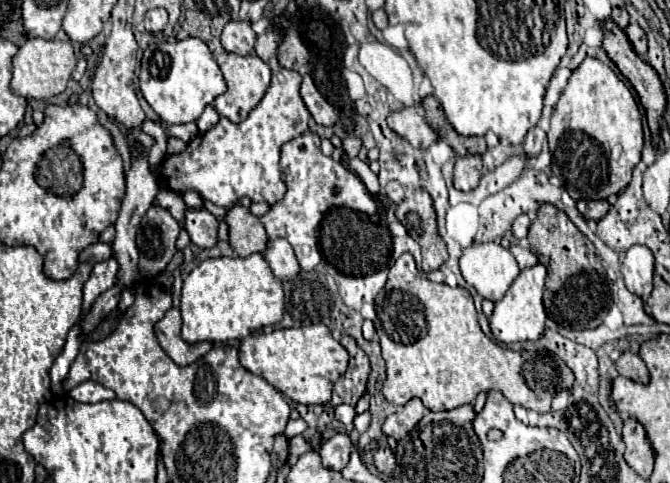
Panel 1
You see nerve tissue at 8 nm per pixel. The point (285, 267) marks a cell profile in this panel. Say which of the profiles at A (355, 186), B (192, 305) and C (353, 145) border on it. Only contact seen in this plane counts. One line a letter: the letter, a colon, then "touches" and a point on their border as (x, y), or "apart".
A: touches (291, 247)
B: touches (270, 267)
C: apart

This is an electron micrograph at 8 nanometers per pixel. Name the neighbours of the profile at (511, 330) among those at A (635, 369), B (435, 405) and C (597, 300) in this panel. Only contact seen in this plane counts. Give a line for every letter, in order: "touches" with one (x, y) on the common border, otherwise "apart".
A: apart
B: touches (498, 342)
C: touches (542, 297)

